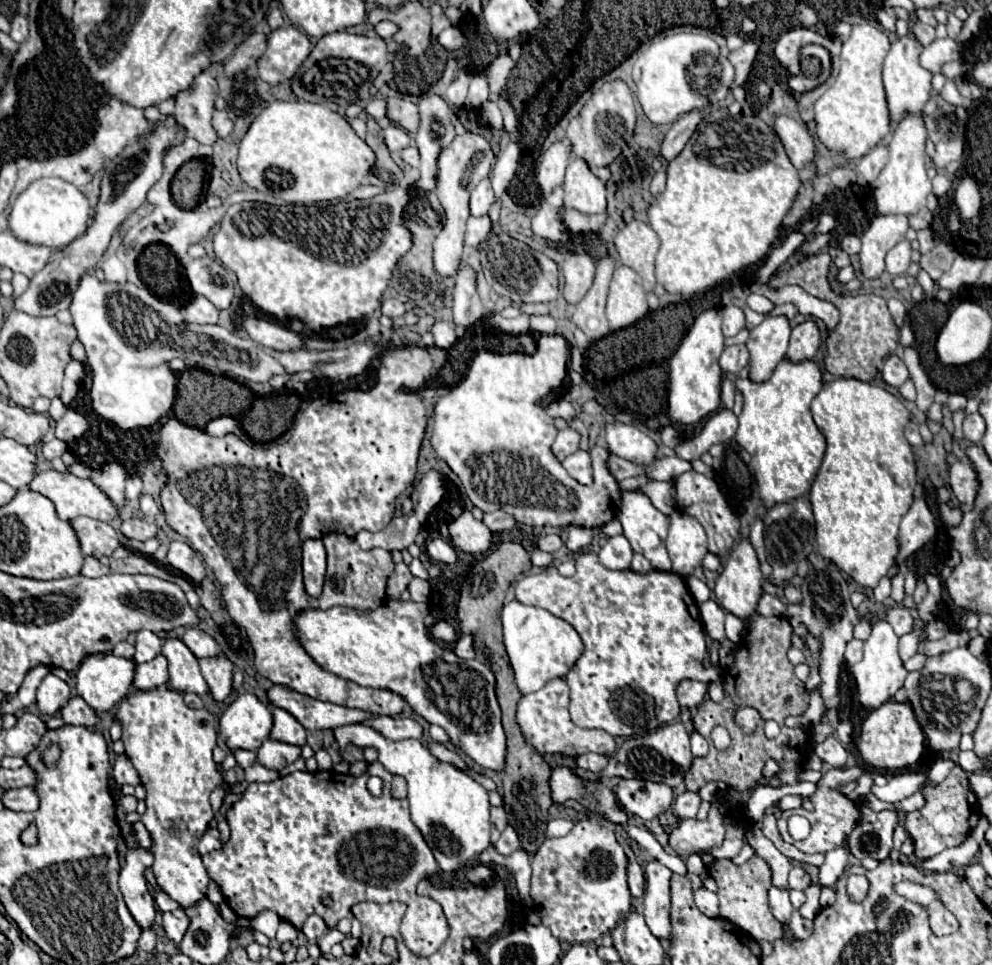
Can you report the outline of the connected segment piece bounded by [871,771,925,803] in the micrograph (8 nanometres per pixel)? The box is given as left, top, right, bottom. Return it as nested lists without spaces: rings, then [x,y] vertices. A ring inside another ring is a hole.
[[[899,773],[899,775],[893,775],[889,779],[889,783],[885,787],[879,787],[879,785],[873,785],[871,787],[871,793],[881,799],[881,801],[889,801],[889,803],[897,803],[897,801],[903,801],[907,797],[913,795],[915,791],[915,781],[911,775],[921,775],[921,783],[925,781],[925,775],[923,773]]]

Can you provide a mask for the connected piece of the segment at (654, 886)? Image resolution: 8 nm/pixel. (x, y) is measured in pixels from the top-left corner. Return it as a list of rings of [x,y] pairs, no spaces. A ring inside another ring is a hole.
[[[651,861],[645,867],[645,895],[643,895],[643,915],[651,933],[659,939],[671,937],[671,923],[669,923],[669,879],[671,871],[661,865],[659,861]]]

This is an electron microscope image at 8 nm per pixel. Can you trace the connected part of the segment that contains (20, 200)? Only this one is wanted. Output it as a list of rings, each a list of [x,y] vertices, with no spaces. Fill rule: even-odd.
[[[47,177],[31,183],[17,197],[9,215],[9,231],[21,241],[41,243],[57,249],[85,233],[89,211],[89,199],[73,183],[59,177]]]

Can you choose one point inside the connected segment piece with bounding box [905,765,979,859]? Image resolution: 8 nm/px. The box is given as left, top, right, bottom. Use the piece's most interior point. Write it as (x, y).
(945, 821)

